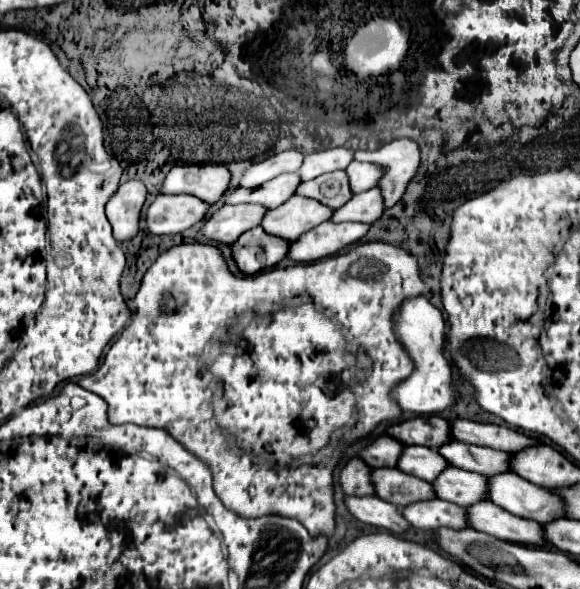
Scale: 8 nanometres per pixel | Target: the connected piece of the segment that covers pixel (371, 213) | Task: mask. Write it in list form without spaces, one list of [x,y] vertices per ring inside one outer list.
[[[370,188],[366,192],[354,194],[344,206],[332,212],[330,222],[364,222],[372,224],[380,218],[384,206],[380,198],[380,190]]]

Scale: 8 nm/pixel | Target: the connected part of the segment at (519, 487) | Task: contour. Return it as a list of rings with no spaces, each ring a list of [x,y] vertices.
[[[514,472],[494,474],[488,478],[488,500],[506,512],[530,518],[540,524],[564,516],[564,502],[546,488],[534,486]]]

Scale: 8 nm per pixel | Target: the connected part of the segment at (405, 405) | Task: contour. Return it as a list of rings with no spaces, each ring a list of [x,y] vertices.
[[[424,296],[406,298],[404,304],[400,304],[394,310],[392,316],[394,334],[398,342],[404,346],[408,356],[412,358],[412,374],[398,382],[390,390],[390,398],[404,410],[414,414],[436,414],[444,408],[448,408],[452,402],[456,402],[456,392],[452,386],[452,370],[448,360],[442,354],[442,342],[444,342],[444,318],[442,312],[432,306]]]

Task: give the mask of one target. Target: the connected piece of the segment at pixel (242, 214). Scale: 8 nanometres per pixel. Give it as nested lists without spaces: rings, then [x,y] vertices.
[[[258,204],[222,206],[208,220],[204,220],[200,234],[204,240],[232,244],[242,232],[258,226],[262,216],[264,208]]]

